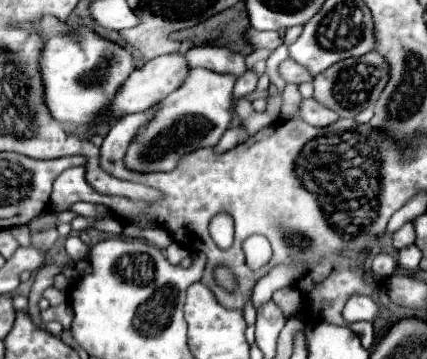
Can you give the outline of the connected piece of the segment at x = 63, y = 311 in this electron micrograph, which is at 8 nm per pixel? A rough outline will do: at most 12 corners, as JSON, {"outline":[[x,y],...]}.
{"outline":[[68,303],[42,311],[42,321],[60,321],[70,327],[72,309]]}

